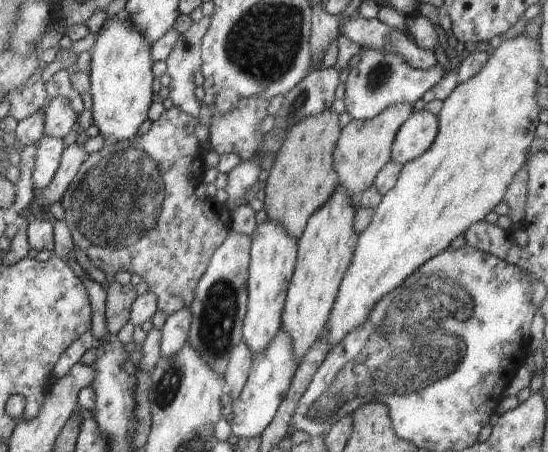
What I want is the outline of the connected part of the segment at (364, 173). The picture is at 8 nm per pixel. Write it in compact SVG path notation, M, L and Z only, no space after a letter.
M395 104L387 106L381 114L371 120L351 120L340 129L333 151L333 168L347 194L357 199L361 192L365 192L369 186L374 186L374 180L379 170L392 160L392 144L401 124L413 113L411 104Z

